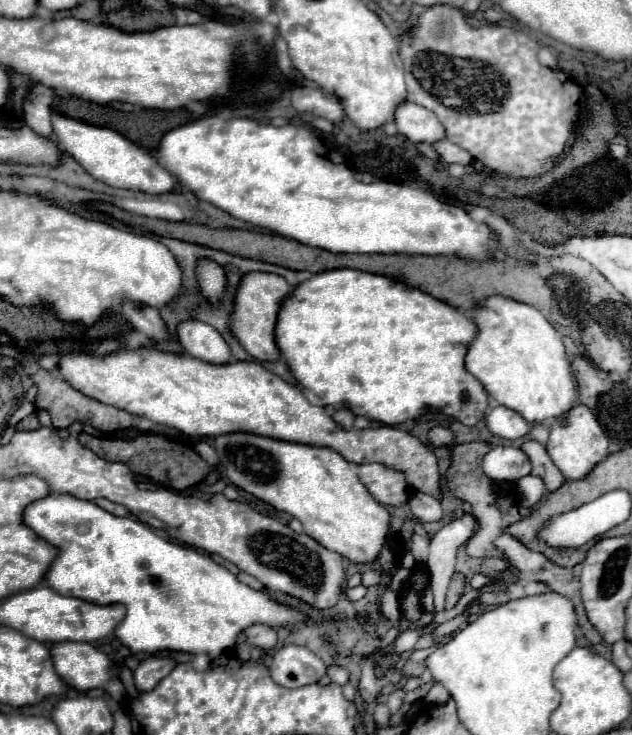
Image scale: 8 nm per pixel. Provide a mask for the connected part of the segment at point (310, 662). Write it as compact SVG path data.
M285 644L273 652L271 678L285 688L299 688L319 682L327 666L305 646Z

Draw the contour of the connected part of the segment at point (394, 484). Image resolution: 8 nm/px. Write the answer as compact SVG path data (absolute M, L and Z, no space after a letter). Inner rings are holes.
M372 463L359 464L357 474L377 502L397 506L409 500L409 488L401 472Z

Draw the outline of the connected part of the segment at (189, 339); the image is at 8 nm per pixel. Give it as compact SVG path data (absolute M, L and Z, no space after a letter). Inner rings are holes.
M183 320L177 324L177 340L185 348L185 352L193 358L211 362L211 364L227 364L231 362L231 350L223 336L209 324L201 320Z

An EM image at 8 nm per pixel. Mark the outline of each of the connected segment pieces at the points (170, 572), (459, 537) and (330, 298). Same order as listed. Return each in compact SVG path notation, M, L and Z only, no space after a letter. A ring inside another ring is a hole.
M51 492L49 496L31 502L25 506L21 522L59 550L57 558L45 572L45 580L53 590L101 606L123 604L127 608L125 618L115 628L115 636L131 652L155 654L163 650L181 650L191 654L205 652L209 658L217 658L223 650L233 648L237 636L255 622L281 628L305 620L305 616L297 610L277 604L267 594L241 584L229 570L215 564L207 554L167 542L153 534L143 522L129 516L113 516L95 502L75 498L73 494Z
M463 514L459 520L445 524L429 542L429 578L433 592L433 614L443 610L447 584L455 572L455 552L473 536L475 518L473 514Z
M347 268L319 272L319 274L313 274L309 280L297 284L293 288L293 294L289 294L289 302L285 302L285 306L281 306L281 314L277 314L277 350L281 350L281 356L287 360L287 366L291 370L291 374L295 376L297 384L315 392L325 406L329 404L335 408L347 408L355 416L365 416L369 420L383 422L387 426L401 424L409 418L419 418L427 412L441 412L441 414L453 416L455 420L459 420L465 426L475 426L479 420L483 420L485 410L487 410L487 392L483 390L479 380L475 376L471 376L463 366L467 346L475 334L477 334L475 324L465 314L457 312L453 306L449 306L413 286L397 282L393 278L385 278L385 276L369 274L369 272L361 272L361 270L347 270ZM463 394L469 394L469 400L463 400L461 398Z

